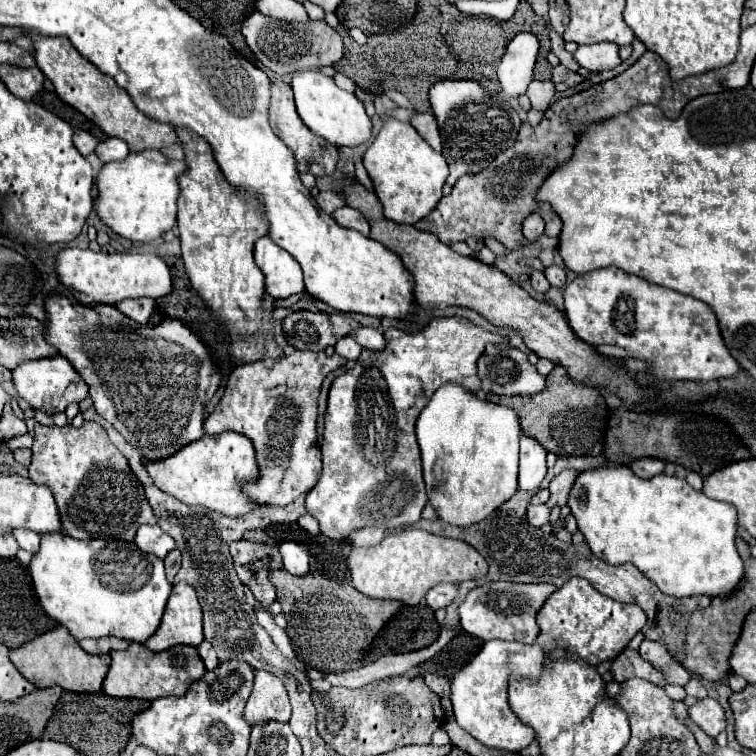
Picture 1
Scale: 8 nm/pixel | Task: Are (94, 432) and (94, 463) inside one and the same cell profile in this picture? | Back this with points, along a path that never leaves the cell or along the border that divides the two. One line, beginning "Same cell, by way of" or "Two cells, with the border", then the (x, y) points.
Same cell, by way of (101, 448)

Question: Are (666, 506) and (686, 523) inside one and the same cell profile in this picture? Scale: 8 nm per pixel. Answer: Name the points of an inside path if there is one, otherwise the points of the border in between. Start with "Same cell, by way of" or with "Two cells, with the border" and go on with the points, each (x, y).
Same cell, by way of (676, 512)

